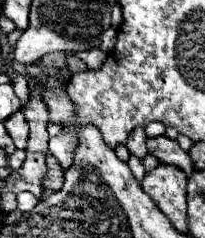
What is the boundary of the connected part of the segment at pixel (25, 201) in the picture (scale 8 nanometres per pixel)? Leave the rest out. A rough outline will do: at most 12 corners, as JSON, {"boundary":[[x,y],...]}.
{"boundary":[[19,192],[17,202],[21,212],[29,212],[37,206],[39,198],[31,192]]}

